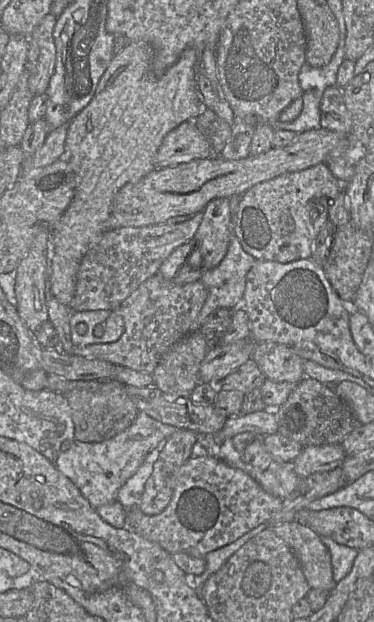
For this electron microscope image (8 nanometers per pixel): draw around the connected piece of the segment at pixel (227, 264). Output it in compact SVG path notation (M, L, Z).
M231 233L227 253L218 266L207 270L200 281L208 290L197 322L201 327L207 317L218 308L234 310L241 306L245 292L246 275L256 259L244 251Z

